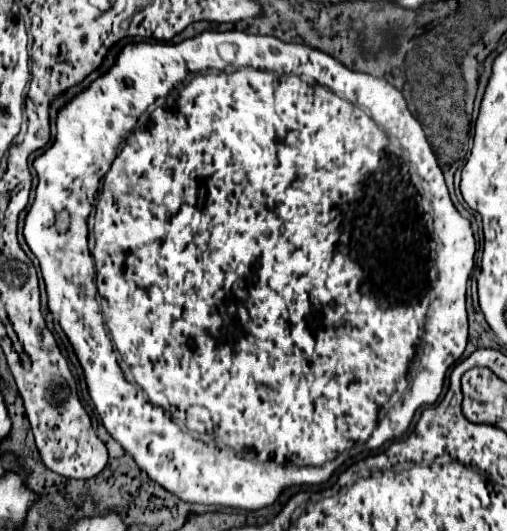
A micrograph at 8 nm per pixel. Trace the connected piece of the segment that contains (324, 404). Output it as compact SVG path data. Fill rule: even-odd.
M206 30L206 32L202 32L202 34L198 34L198 36L194 36L194 38L190 38L190 40L184 40L184 42L180 42L180 44L148 44L148 42L138 42L138 44L126 44L126 46L124 46L124 50L122 50L122 52L120 52L120 54L118 54L118 58L116 58L116 62L114 62L114 66L112 66L112 68L110 68L110 70L108 70L108 72L106 72L106 74L102 74L102 76L100 76L100 78L96 78L96 80L94 80L94 82L92 82L92 84L90 84L90 86L88 86L88 88L84 88L84 90L82 90L82 92L80 92L80 94L78 94L78 96L74 96L74 98L72 98L72 100L70 100L70 102L68 102L68 104L64 104L64 106L62 106L62 108L60 108L60 112L58 112L58 116L56 116L56 138L54 138L54 144L52 144L52 146L50 146L50 148L48 148L48 150L44 150L44 154L40 154L40 156L38 156L38 158L36 158L36 160L34 160L34 168L36 168L36 174L38 174L38 186L36 186L36 196L34 196L34 204L32 204L32 208L30 208L30 210L28 210L28 214L26 214L26 220L24 220L24 238L26 238L26 242L28 242L28 246L30 246L30 250L32 250L32 254L34 254L34 256L36 256L36 258L38 258L38 262L40 262L40 270L42 270L42 276L44 276L44 282L46 282L46 294L48 294L48 308L50 308L50 312L52 312L52 314L54 314L54 316L58 316L58 322L60 322L60 326L62 326L62 330L64 330L64 334L66 334L66 336L68 336L68 340L70 340L70 344L72 344L72 348L74 348L74 352L76 352L76 356L78 356L78 360L80 360L80 366L82 366L82 370L84 370L84 376L86 376L86 386L88 386L88 394L90 394L90 398L92 398L92 402L94 402L94 406L96 406L96 412L98 412L98 414L100 414L100 418L102 418L102 424L104 424L104 426L106 426L106 430L108 430L108 434L110 434L110 436L112 436L112 438L114 438L114 440L116 440L116 442L118 442L118 444L120 444L120 446L122 446L122 448L124 448L124 450L126 450L126 452L128 452L128 454L132 454L132 458L134 458L134 462L136 462L136 466L138 466L138 468L140 468L140 470L144 470L144 472L146 472L146 474L148 474L148 476L150 476L150 478L152 478L152 480L154 480L154 482L158 482L158 484L160 484L160 486L164 486L164 488L166 488L166 490L168 490L168 492L172 492L172 494L176 494L176 496L178 496L178 498L180 498L180 500L184 500L184 502L194 502L194 504L206 504L206 506L224 506L224 508L240 508L240 510L260 510L260 508L266 508L266 506L270 506L270 504L274 504L274 502L276 502L276 500L278 500L278 498L280 498L280 494L282 494L282 492L284 492L284 490L286 490L286 488L290 488L290 486L314 486L314 484L324 484L324 482L328 482L328 480L330 480L330 476L332 476L332 474L334 474L334 470L336 470L336 468L338 468L338 466L324 466L324 464L326 464L326 462L332 462L332 460L336 460L336 458L338 458L338 456L340 456L340 454L342 454L342 452L346 452L346 450L352 450L352 448L356 448L356 450L354 450L354 452L360 452L360 448L366 448L366 446L368 446L368 448L370 448L370 450L376 450L376 448L380 448L380 446L382 446L382 444L386 444L386 442L388 442L388 440L394 440L394 438L400 438L400 436L402 436L402 434L404 434L404 432L406 432L406 430L408 430L408 426L410 426L410 422L412 422L412 418L414 418L414 414L416 414L416 410L418 410L418 408L420 408L420 406L422 406L422 404L426 404L426 406L430 406L430 404L434 404L434 402L436 402L436 400L438 400L438 396L440 396L440 394L442 394L442 386L444 386L444 378L446 378L446 372L448 372L448 368L450 368L450 366L452 366L452 364L454 364L454 362L456 362L456 360L458 360L458 358L460 358L460 356L462 356L462 354L464 354L464 348L466 348L466 344L468 344L468 316L466 316L466 286L468 286L468 280L470 280L470 276L472 276L472 270L474 270L474 254L476 254L476 242L474 242L474 236L472 236L472 228L470 228L470 222L468 222L468 220L466 220L466 218L462 218L462 216L460 216L460 213L459 213L459 212L458 212L458 210L456 210L456 208L455 208L455 206L454 206L454 205L453 205L453 203L452 203L452 201L451 201L451 198L450 198L450 195L449 195L449 191L448 191L448 188L447 188L447 186L446 186L446 184L444 184L444 174L443 174L443 172L442 172L442 170L441 170L441 168L440 168L440 166L439 166L439 164L438 164L438 161L437 161L437 158L436 158L436 156L434 156L434 152L432 152L432 146L430 146L430 144L428 144L428 140L426 140L426 134L424 134L424 130L422 130L422 124L420 124L420 122L418 122L418 118L416 118L416 116L414 116L414 114L412 114L412 112L410 112L410 110L408 110L408 104L406 104L406 98L404 98L404 94L402 94L402 92L400 92L400 90L398 90L398 88L394 88L394 86L392 86L392 84L390 84L390 82L388 82L388 80L386 80L386 78L376 78L376 76L370 76L370 74L366 74L366 72L356 72L356 71L352 71L352 70L350 70L350 68L348 68L348 66L344 66L344 64L342 64L342 62L340 62L340 60L336 60L336 58L334 58L334 56L330 56L330 54L326 54L326 52L320 52L320 50L316 50L316 48L312 48L312 46L308 46L308 44L294 44L294 42L282 42L282 40L278 40L278 38L276 38L276 36L260 36L260 34L246 34L246 32L238 32L238 30L228 30L228 32L212 32L212 30ZM220 44L232 44L232 46L234 46L234 48L236 48L236 54L234 54L234 60L232 60L232 62L226 62L226 60L224 60L224 58L222 58L222 56L220 56L220 52L218 52L218 48L220 48ZM102 176L104 176L104 180L118 180L118 192L104 192L104 184L102 184L102 192L100 192L100 196L98 196L98 202L96 202L96 196L97 196L97 195L98 195L98 194L97 194L97 193L99 193L99 189L100 189L100 185L101 185L101 181L102 181ZM417 202L418 202L418 208L422 208L422 216L411 216L411 211L410 211L410 208L411 208L411 210L417 210ZM95 204L96 204L96 216L94 216L94 220L96 220L96 224L94 224L94 238L96 238L96 246L94 246L94 260L93 260L93 257L92 257L92 254L90 254L90 250L88 250L88 230L86 230L86 220L88 220L88 214L90 214L90 208L93 208L93 207L94 207L94 205L95 205ZM64 212L66 212L66 214L68 214L68 226L60 226L60 224L58 224L58 216L60 216L60 214L64 214ZM72 292L80 292L80 296L86 296L86 300L84 300L84 298L80 298L80 300L76 300L76 296L72 296ZM114 346L116 346L116 350L118 350L118 354L120 354L120 356L122 356L122 362L124 362L124 364L126 364L126 366L128 366L128 370L130 370L130 374L132 374L132 378L126 378L126 374L124 374L124 370L122 370L122 366L120 366L120 362L118 362L118 356L116 356L116 350L114 350ZM306 466L320 466L320 482L286 482L286 468L292 468L292 470L296 470L296 468L306 468Z

